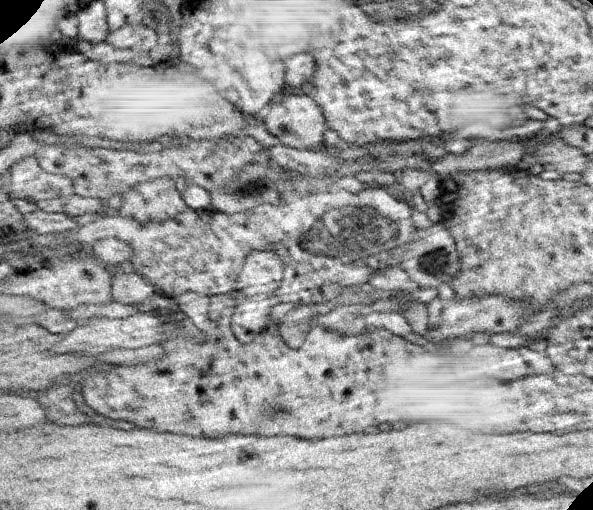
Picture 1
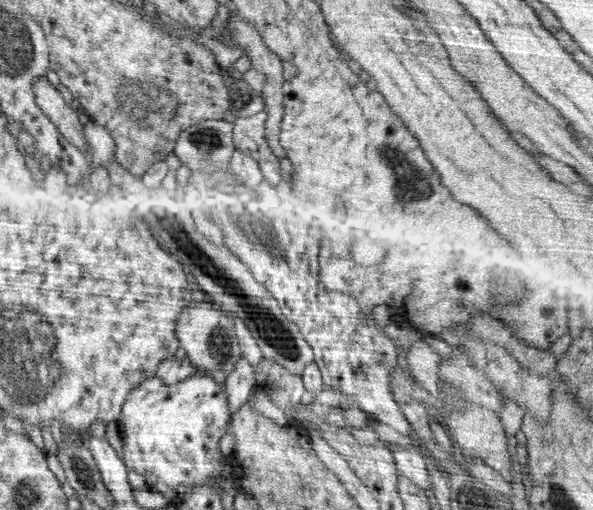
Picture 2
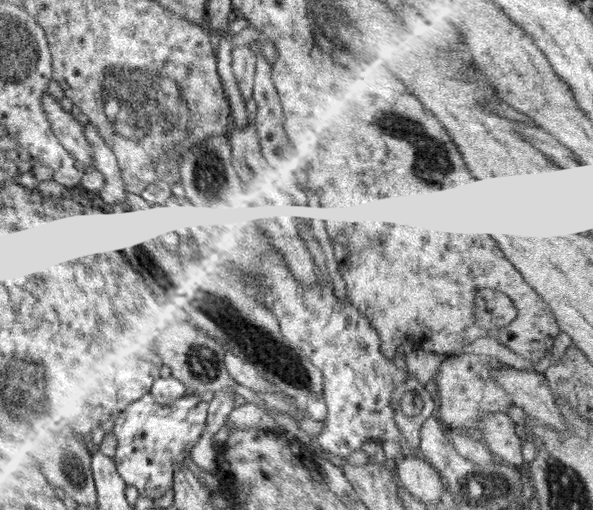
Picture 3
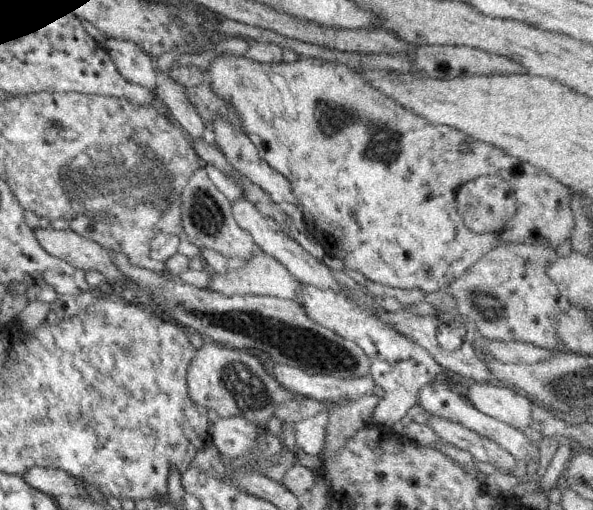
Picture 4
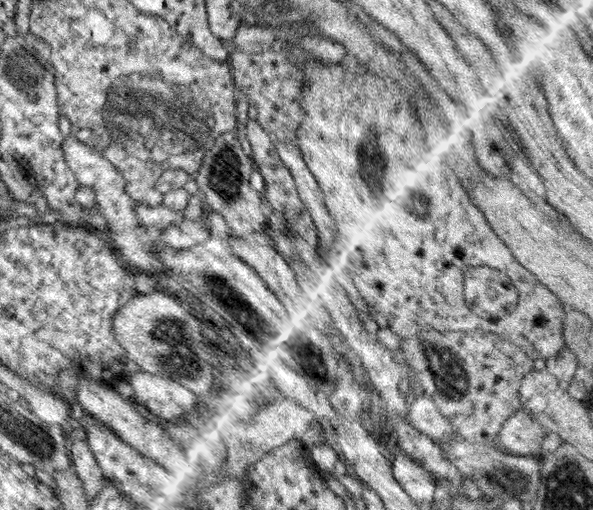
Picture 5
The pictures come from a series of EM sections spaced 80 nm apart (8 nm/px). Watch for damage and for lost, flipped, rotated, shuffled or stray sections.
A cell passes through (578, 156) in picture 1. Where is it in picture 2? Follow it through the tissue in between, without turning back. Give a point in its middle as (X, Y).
(50, 100)

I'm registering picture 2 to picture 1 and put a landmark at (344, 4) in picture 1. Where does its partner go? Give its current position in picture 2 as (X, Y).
(78, 365)

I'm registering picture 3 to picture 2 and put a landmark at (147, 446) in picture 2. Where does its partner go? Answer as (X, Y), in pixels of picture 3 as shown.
(142, 453)

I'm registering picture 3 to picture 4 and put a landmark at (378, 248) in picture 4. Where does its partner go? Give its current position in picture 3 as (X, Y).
(388, 289)

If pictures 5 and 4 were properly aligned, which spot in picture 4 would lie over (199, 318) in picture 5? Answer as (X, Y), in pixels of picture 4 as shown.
(247, 356)

